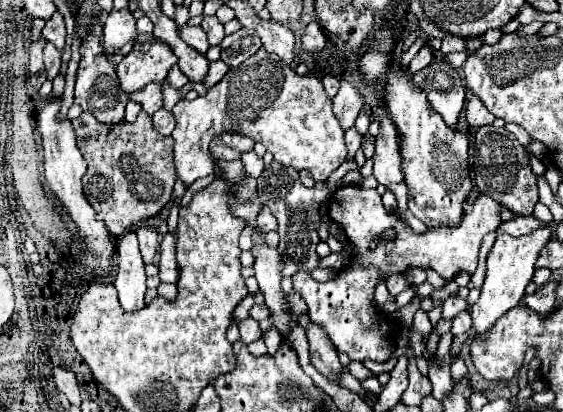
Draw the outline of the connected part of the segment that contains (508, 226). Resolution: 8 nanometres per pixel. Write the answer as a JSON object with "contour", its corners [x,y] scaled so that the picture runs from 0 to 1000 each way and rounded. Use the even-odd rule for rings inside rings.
{"contour":[[[936,524],[936,529],[908,529],[904,539],[893,539],[886,549],[886,563],[904,563],[908,573],[936,573],[957,553],[964,553],[964,539],[954,534],[950,524]]]}

